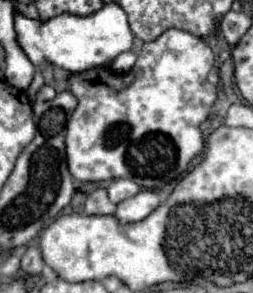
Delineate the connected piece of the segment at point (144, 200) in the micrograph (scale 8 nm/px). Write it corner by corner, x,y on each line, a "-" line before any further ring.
141,189
137,195
121,201
117,205
115,217
123,223
131,223
131,221
141,221
145,219
155,207
159,205
159,193
157,191
149,191
149,189

